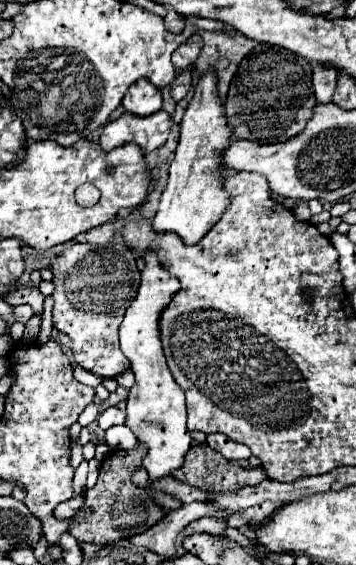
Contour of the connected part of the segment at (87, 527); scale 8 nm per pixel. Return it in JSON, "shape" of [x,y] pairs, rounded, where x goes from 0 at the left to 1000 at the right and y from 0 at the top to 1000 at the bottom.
{"shape":[[[382,786],[371,796],[315,796],[281,828],[281,842],[264,864],[247,864],[236,871],[236,892],[230,903],[258,903],[253,913],[213,913],[197,931],[197,945],[213,949],[219,959],[258,959],[258,963],[309,963],[331,959],[343,952],[365,952],[382,945],[410,942],[421,931],[433,931],[444,920],[455,920],[472,906],[444,896],[427,878],[404,867],[388,864],[371,853],[376,832],[399,828],[399,814],[410,807],[410,789]]]}

